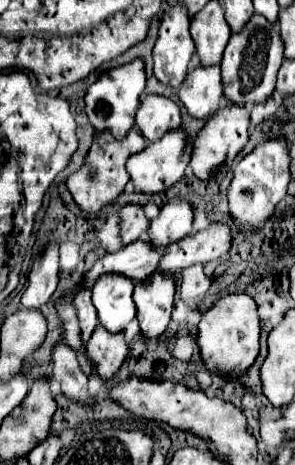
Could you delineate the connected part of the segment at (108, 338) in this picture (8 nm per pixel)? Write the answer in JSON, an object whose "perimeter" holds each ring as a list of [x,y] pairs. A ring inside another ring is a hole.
{"perimeter":[[[97,325],[95,333],[87,341],[87,359],[97,363],[97,375],[101,379],[111,379],[129,353],[123,331],[109,333],[103,325]]]}

